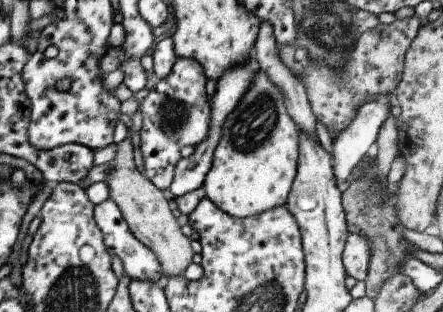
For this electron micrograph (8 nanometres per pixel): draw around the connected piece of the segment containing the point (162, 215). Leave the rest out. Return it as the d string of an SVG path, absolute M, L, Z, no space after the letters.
M138 107L137 112L130 117L130 126L125 139L115 144L117 146L115 158L107 163L108 174L103 182L107 186L108 199L117 206L131 235L148 250L151 250L151 253L158 259L160 273L167 280L169 277L177 277L183 273L184 268L191 263L193 253L189 239L180 232L176 218L169 211L169 204L163 198L162 192L135 168L130 134L132 131L139 132L141 122L141 111Z

